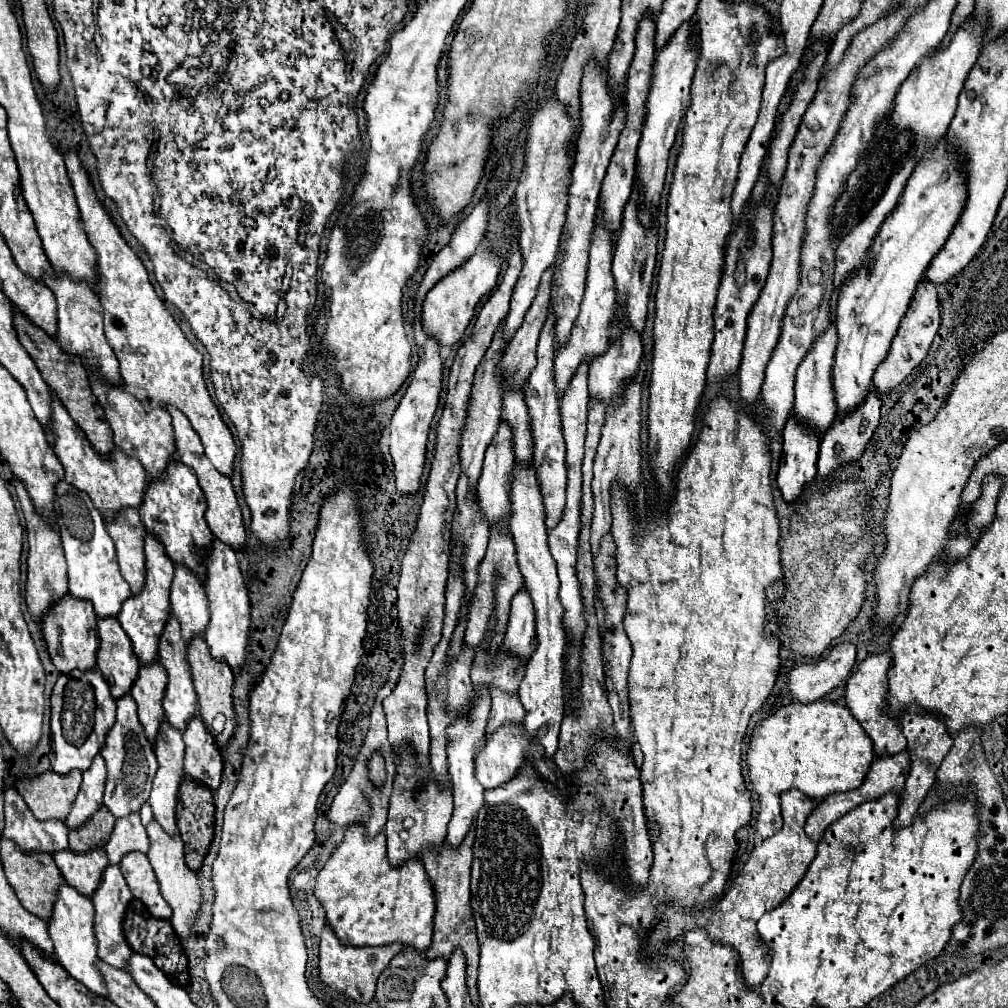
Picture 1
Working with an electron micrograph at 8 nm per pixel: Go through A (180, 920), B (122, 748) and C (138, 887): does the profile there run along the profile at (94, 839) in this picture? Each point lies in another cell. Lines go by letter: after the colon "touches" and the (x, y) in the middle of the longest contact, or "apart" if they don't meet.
A: apart
B: touches (110, 811)
C: apart

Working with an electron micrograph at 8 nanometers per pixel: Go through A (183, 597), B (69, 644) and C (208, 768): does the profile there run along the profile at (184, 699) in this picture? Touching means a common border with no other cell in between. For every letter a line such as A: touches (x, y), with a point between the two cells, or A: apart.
A: touches (179, 627)
B: apart
C: touches (187, 721)

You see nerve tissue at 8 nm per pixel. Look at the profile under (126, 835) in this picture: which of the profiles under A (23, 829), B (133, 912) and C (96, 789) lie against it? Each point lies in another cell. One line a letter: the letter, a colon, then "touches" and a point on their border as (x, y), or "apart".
A: apart
B: apart
C: apart

